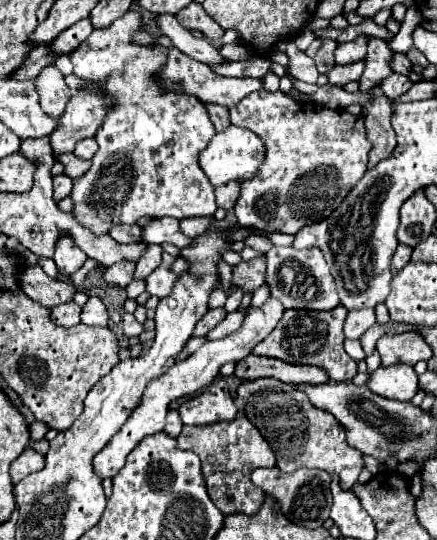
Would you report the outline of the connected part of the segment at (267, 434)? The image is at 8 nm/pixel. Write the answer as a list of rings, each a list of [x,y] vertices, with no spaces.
[[[256,378],[246,380],[236,388],[236,398],[242,402],[246,418],[260,430],[276,454],[276,466],[282,472],[294,472],[302,466],[320,468],[340,476],[342,488],[352,488],[364,470],[364,456],[346,442],[346,430],[328,412],[316,408],[308,396],[292,384]]]

